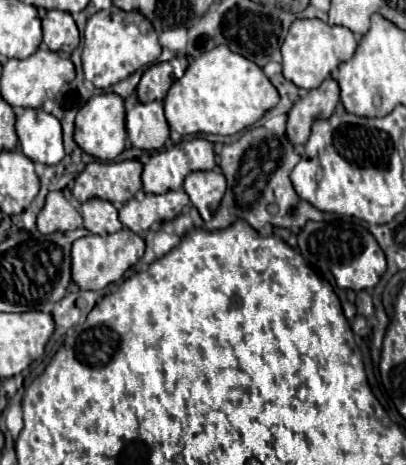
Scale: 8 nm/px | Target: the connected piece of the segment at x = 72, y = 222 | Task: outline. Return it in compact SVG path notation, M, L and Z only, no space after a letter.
M50 191L46 205L38 215L38 231L48 235L54 231L72 231L82 227L80 213L66 201L62 191Z

